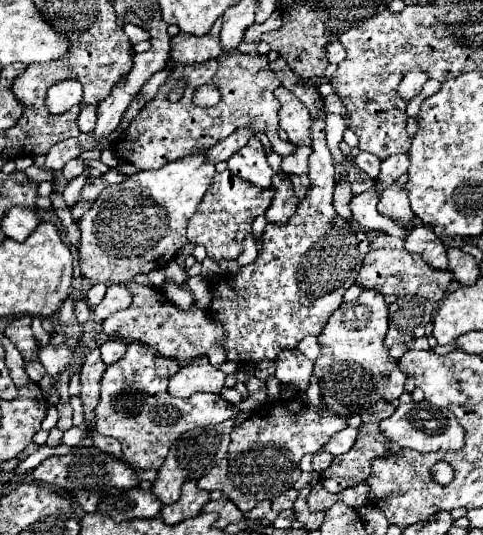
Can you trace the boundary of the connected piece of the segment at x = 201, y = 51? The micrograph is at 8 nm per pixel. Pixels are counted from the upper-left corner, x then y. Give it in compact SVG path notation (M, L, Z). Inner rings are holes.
M222 17L212 25L210 33L202 37L194 37L180 31L176 37L172 37L170 59L176 63L196 63L218 57L222 53L222 45L218 41L220 29L222 29Z

